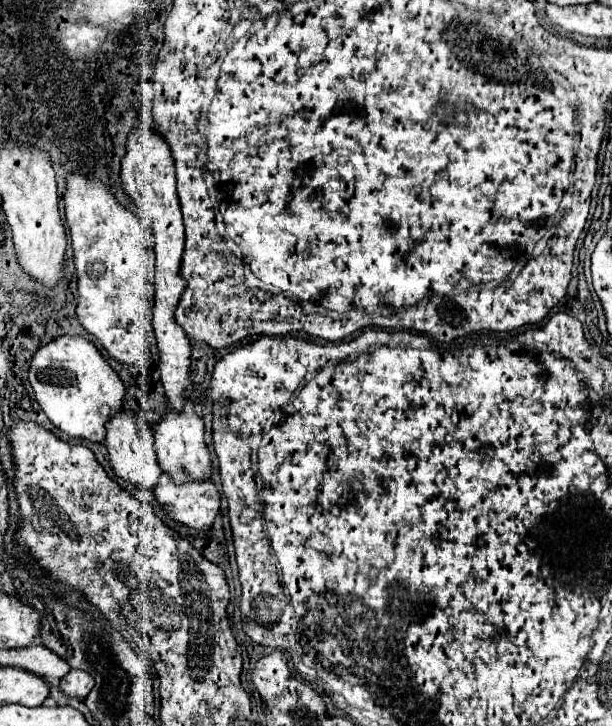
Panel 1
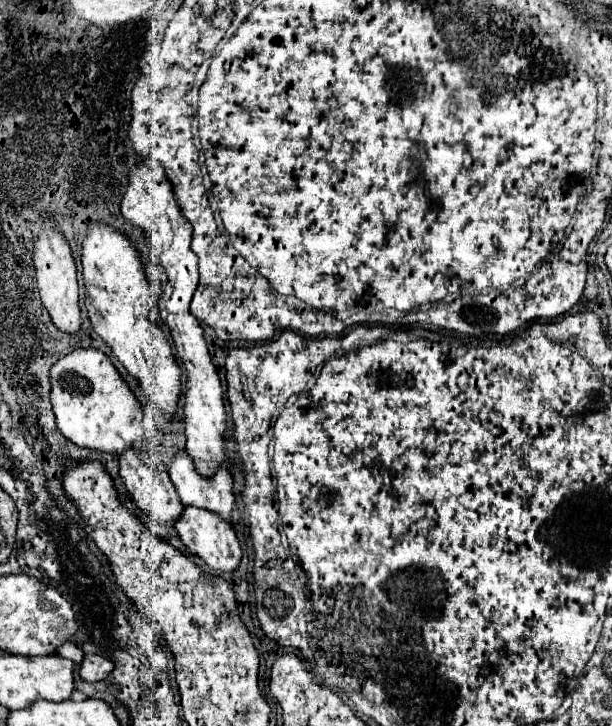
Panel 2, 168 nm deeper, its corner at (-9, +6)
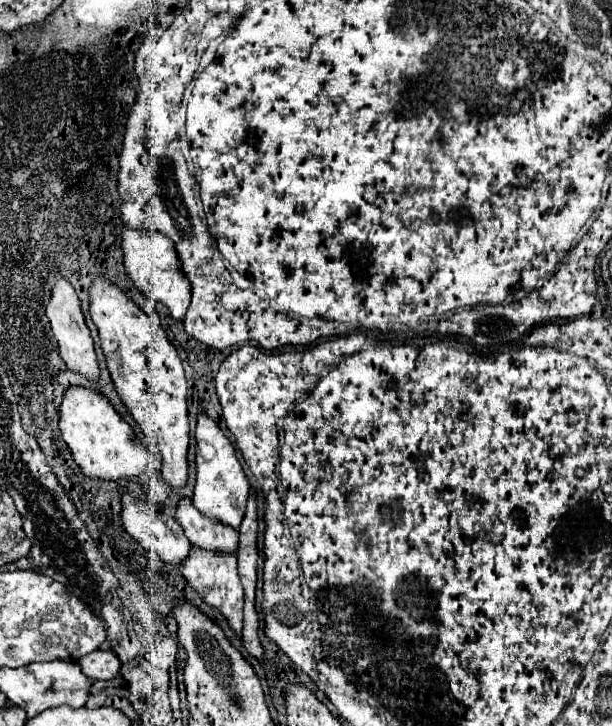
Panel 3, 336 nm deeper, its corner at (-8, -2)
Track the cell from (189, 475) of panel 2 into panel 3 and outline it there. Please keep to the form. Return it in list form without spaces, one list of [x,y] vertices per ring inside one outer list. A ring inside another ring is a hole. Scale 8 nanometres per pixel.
[[[181,499],[175,509],[175,519],[181,523],[185,537],[191,545],[207,549],[207,551],[221,551],[221,553],[235,553],[239,535],[233,527],[217,523],[201,515],[191,499]]]

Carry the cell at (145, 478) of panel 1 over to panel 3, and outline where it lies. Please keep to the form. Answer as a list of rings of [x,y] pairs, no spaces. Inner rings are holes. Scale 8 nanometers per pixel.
[[[131,481],[127,485],[127,491],[123,495],[123,509],[121,509],[121,525],[127,531],[127,535],[131,535],[145,551],[155,551],[159,555],[159,559],[165,565],[181,565],[191,549],[189,539],[185,539],[181,525],[173,519],[173,515],[169,511],[159,511],[155,505],[139,501],[139,497],[135,497],[135,493],[139,493],[141,487]]]

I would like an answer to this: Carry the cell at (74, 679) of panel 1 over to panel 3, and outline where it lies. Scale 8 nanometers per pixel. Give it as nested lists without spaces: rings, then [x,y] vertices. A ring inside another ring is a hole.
[[[103,649],[85,655],[79,661],[79,665],[83,673],[89,675],[91,679],[115,679],[121,669],[121,661],[117,659],[117,655],[113,651],[103,651]]]

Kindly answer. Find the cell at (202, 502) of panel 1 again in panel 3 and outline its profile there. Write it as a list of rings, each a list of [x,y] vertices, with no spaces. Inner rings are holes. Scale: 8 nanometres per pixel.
[[[191,547],[189,557],[183,563],[181,575],[185,577],[187,585],[193,587],[199,597],[213,609],[217,609],[229,623],[229,627],[241,637],[243,627],[243,587],[237,573],[237,557],[225,553],[213,553],[199,547]]]

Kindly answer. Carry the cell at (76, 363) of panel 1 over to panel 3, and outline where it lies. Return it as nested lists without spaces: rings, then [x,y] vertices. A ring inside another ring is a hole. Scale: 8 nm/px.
[[[69,387],[65,391],[65,399],[61,403],[59,429],[81,473],[91,479],[115,481],[115,483],[131,481],[145,471],[149,457],[147,449],[137,441],[133,429],[121,419],[121,415],[113,409],[107,397],[91,389]]]

